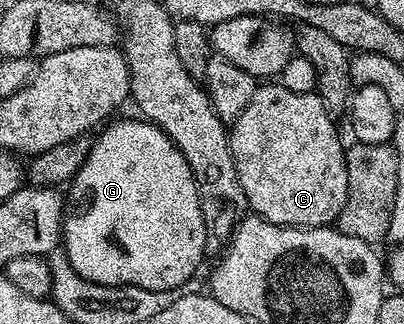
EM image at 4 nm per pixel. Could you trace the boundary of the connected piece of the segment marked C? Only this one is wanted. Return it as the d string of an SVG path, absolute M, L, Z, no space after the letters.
M264 82L257 87L254 98L250 98L246 110L242 110L235 124L231 125L228 141L234 158L236 177L238 182L242 182L242 190L248 199L248 208L261 220L269 220L271 224L282 224L290 228L322 228L335 222L342 206L346 206L346 194L348 193L348 171L344 161L346 148L343 143L340 145L340 136L336 133L335 123L337 124L337 121L324 105L324 99L316 92L294 94L294 90L286 90L279 82Z

